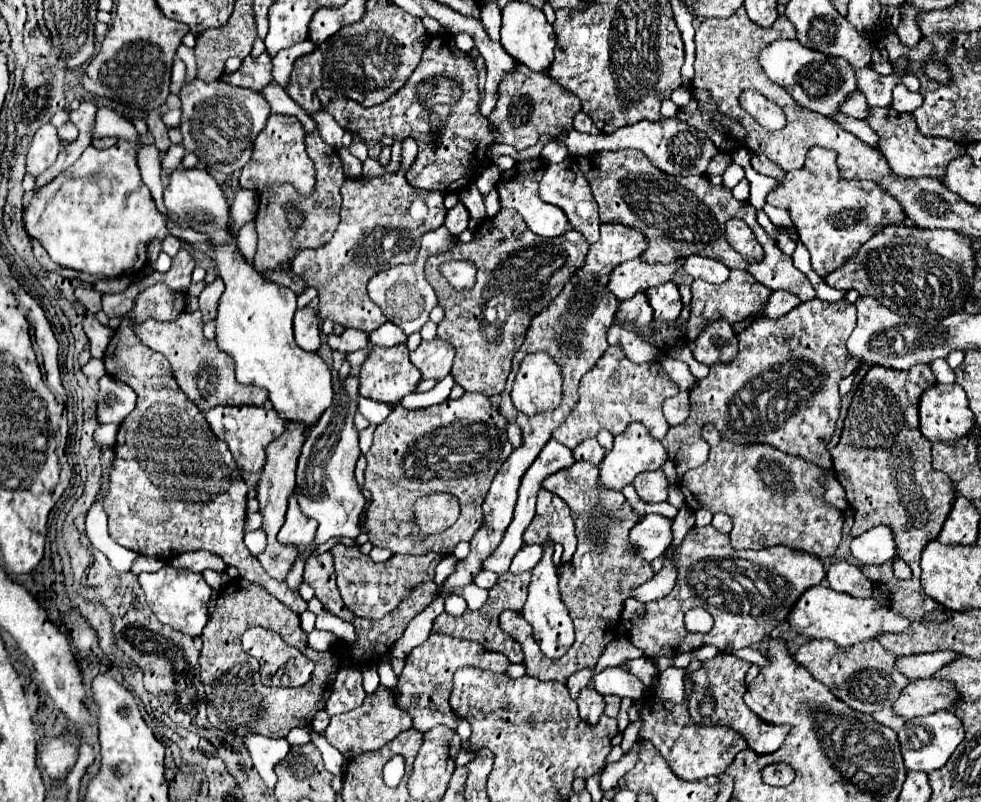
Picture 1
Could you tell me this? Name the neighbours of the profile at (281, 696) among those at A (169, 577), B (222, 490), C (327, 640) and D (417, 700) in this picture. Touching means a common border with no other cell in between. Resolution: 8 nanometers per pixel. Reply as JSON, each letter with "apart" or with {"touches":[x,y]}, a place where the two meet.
{"A":{"touches":[206,625]},"B":{"touches":[270,594]},"C":{"touches":[316,649]},"D":"apart"}

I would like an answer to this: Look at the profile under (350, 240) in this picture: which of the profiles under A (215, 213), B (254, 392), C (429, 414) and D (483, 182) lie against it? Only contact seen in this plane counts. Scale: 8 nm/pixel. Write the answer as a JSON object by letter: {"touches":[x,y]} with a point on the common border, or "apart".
{"A":"apart","B":"apart","C":"apart","D":"apart"}

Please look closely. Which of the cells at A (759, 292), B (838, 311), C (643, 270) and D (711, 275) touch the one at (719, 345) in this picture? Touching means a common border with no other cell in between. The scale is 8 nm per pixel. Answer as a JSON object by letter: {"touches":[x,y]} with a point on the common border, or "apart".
{"A":{"touches":[708,323]},"B":{"touches":[734,359]},"C":"apart","D":"apart"}

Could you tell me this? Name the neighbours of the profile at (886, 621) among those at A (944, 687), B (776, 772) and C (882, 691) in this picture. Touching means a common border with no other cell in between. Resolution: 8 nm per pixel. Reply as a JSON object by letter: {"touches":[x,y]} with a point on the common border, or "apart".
{"A":"apart","B":"apart","C":{"touches":[840,647]}}

